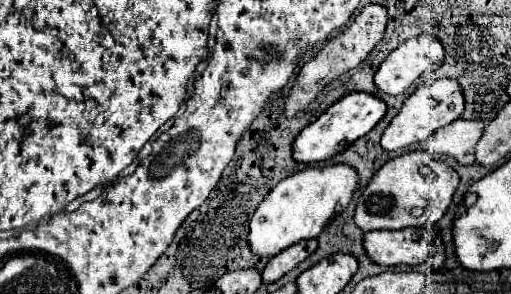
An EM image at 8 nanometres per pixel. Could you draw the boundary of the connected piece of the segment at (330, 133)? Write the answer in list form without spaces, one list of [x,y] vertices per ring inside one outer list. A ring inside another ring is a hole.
[[[351,92],[351,94],[343,96],[333,106],[329,106],[325,110],[325,114],[321,114],[313,124],[309,124],[305,130],[301,130],[301,134],[293,142],[293,158],[297,162],[329,160],[331,156],[335,156],[337,152],[343,150],[345,140],[355,142],[357,138],[361,138],[369,130],[373,130],[373,126],[385,116],[385,110],[387,110],[385,102],[369,92]]]

